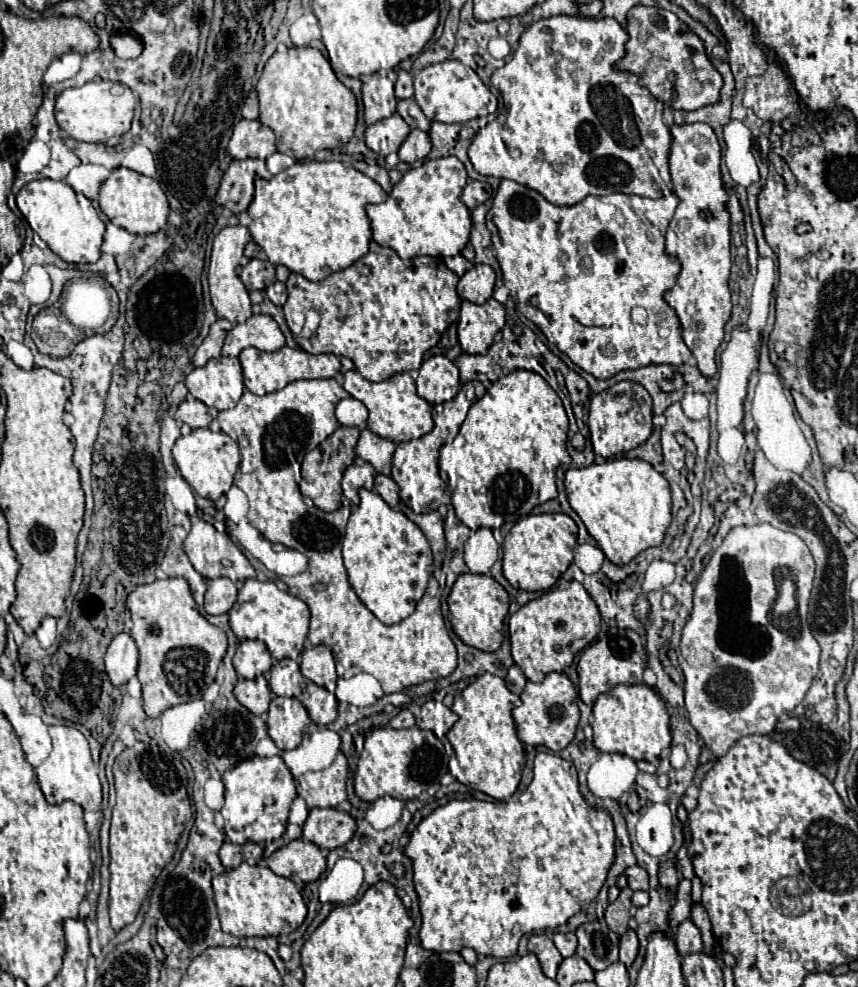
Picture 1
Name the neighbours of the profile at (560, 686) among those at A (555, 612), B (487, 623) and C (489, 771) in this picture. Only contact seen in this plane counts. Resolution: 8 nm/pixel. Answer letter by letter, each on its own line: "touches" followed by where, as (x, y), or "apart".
A: touches (545, 676)
B: apart
C: touches (515, 725)

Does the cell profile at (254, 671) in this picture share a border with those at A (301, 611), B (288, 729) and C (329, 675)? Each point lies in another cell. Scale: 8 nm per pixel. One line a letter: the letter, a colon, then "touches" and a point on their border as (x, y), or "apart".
A: touches (262, 643)
B: apart
C: apart

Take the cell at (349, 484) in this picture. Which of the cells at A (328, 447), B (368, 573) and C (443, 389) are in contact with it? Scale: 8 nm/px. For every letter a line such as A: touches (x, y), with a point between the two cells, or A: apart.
A: touches (342, 476)
B: touches (358, 494)
C: apart

